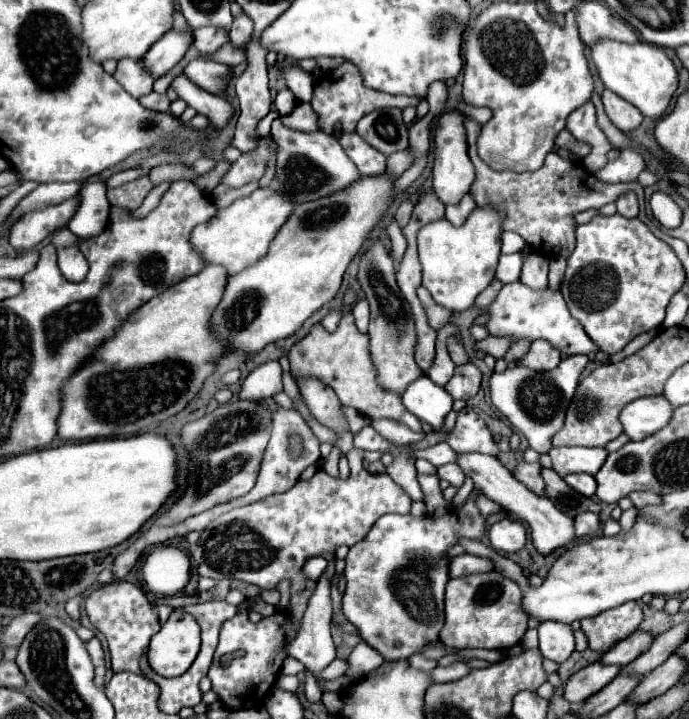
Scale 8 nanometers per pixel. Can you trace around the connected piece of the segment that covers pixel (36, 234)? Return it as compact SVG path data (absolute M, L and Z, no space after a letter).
M77 196L64 201L62 204L36 210L32 214L26 214L20 218L12 230L10 230L10 246L16 252L28 252L40 246L42 240L46 240L54 230L68 224L68 220L76 214L80 206Z

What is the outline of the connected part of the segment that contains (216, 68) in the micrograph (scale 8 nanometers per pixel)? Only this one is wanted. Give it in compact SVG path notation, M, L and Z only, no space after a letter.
M194 58L188 62L184 68L184 74L200 88L212 92L212 94L222 94L226 86L226 76L228 76L228 66L218 64L208 58Z

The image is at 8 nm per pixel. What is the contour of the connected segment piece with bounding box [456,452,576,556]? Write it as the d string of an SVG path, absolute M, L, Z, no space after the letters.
M466 452L466 454L458 454L456 464L464 470L466 476L472 478L474 488L478 488L480 492L484 492L490 500L498 502L502 508L506 508L508 512L514 512L520 520L528 522L532 526L532 542L538 554L548 556L558 548L570 546L576 542L576 534L574 534L574 520L568 518L566 514L560 514L560 510L556 510L556 506L552 506L552 502L548 502L548 498L540 498L536 494L532 494L522 482L518 482L510 470L506 470L498 458L494 456L484 456L478 452Z

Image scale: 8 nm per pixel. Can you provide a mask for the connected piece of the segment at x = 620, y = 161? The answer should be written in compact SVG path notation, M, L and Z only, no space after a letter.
M624 148L622 154L616 160L608 162L608 166L598 170L596 176L604 182L634 182L638 180L638 174L642 170L646 170L642 156L638 156L638 152L634 152L632 148Z

